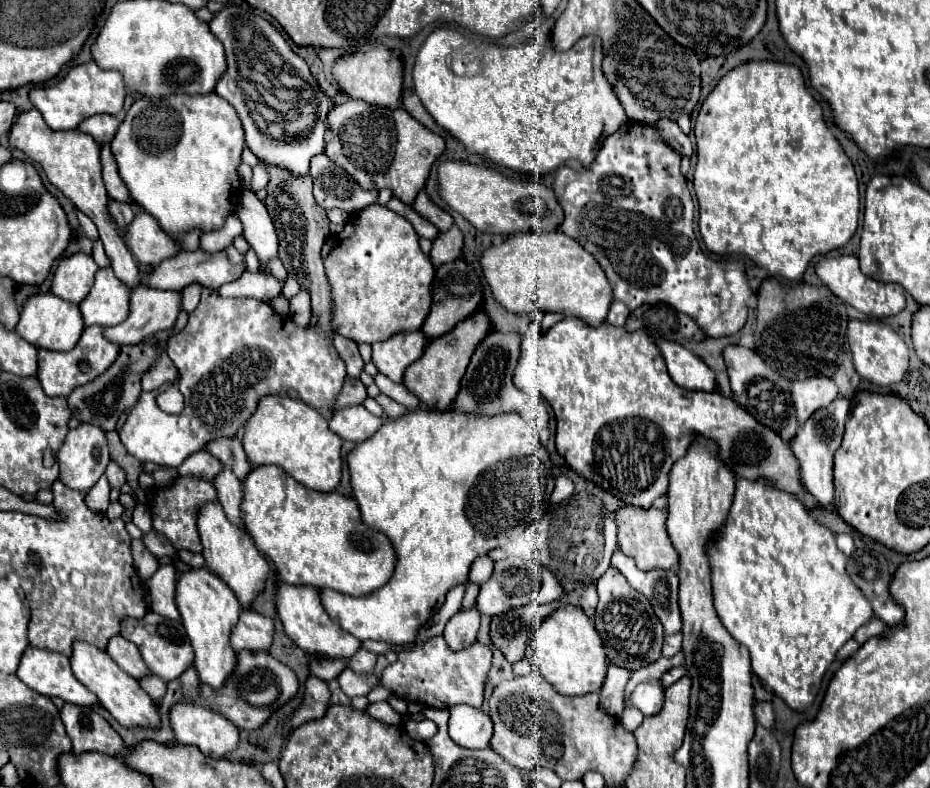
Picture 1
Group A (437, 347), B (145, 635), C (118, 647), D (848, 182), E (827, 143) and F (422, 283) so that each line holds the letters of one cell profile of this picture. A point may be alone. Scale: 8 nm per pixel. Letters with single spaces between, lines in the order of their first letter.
A
B
C
D E
F

